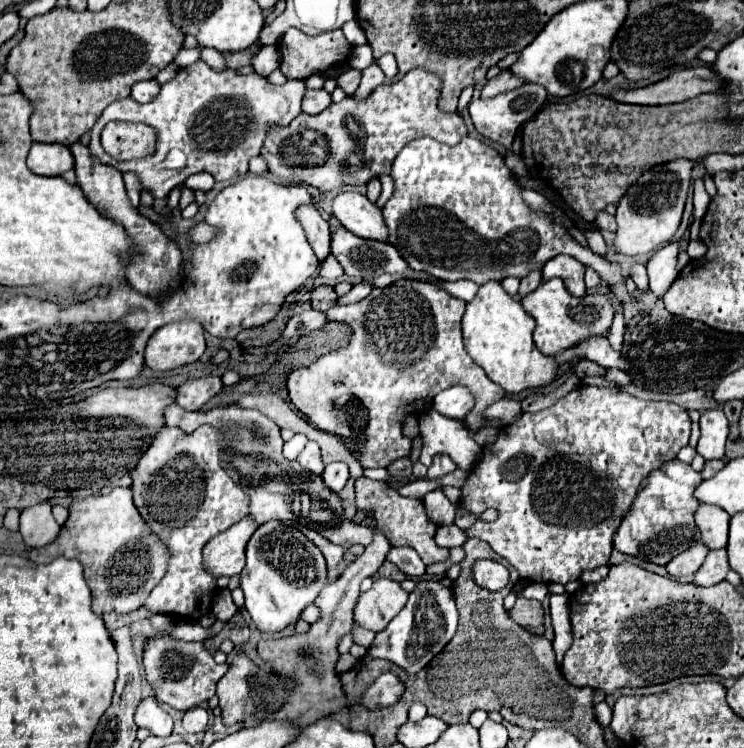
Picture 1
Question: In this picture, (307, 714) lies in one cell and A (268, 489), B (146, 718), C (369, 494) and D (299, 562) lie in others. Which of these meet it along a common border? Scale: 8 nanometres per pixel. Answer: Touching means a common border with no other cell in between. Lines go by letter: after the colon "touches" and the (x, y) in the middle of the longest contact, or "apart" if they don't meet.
A: touches (372, 538)
B: apart
C: touches (384, 534)
D: touches (320, 591)

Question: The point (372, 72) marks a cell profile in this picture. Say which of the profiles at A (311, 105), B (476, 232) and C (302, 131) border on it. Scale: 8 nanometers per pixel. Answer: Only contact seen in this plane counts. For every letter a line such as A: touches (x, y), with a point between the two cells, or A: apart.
A: apart
B: apart
C: touches (372, 91)

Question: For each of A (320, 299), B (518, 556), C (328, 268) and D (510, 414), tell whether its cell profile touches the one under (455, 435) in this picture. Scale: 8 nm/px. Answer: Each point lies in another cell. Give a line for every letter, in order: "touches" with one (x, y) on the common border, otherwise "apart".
A: apart
B: touches (476, 459)
C: apart
D: apart

